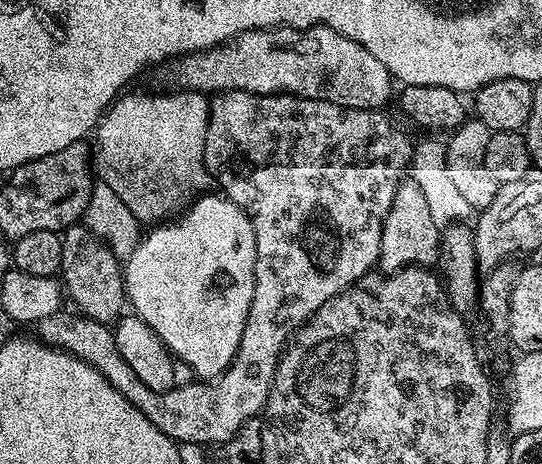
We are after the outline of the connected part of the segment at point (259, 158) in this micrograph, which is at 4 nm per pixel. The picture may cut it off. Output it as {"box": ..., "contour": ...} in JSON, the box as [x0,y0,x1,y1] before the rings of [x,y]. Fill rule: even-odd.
{"box":[36,89,414,447],"contour":[[[228,89],[225,93],[217,94],[209,102],[208,108],[210,117],[206,120],[206,138],[204,139],[204,151],[202,152],[202,164],[205,172],[207,174],[210,172],[218,180],[218,185],[222,188],[219,190],[229,197],[232,203],[239,205],[250,216],[250,222],[256,235],[256,275],[254,276],[256,287],[252,297],[252,307],[248,311],[244,335],[240,339],[240,347],[232,364],[226,368],[221,377],[209,383],[200,380],[195,380],[193,383],[178,383],[175,384],[173,389],[157,393],[148,387],[144,387],[144,383],[140,383],[140,379],[136,379],[136,373],[132,371],[132,367],[128,367],[128,363],[124,363],[124,355],[120,355],[120,351],[116,347],[116,339],[109,325],[101,325],[88,320],[74,311],[69,311],[70,313],[60,311],[56,315],[48,315],[48,319],[38,322],[36,337],[37,340],[43,341],[50,348],[62,349],[65,353],[70,353],[73,357],[78,357],[84,363],[88,363],[96,371],[100,371],[100,375],[104,375],[104,379],[108,379],[108,383],[112,383],[112,387],[116,387],[116,391],[120,391],[120,395],[124,395],[124,399],[128,399],[128,403],[135,405],[156,428],[164,431],[164,435],[171,437],[175,443],[182,442],[184,444],[198,444],[203,447],[217,447],[223,445],[225,441],[233,439],[247,423],[255,420],[265,410],[266,400],[274,382],[274,372],[278,366],[278,359],[282,355],[282,350],[288,344],[288,334],[291,332],[290,325],[298,327],[309,321],[317,309],[327,305],[334,297],[339,297],[345,289],[359,284],[362,278],[377,266],[380,257],[380,243],[382,242],[382,224],[392,207],[392,199],[398,190],[398,186],[403,180],[402,172],[405,169],[407,172],[408,166],[411,164],[414,156],[414,145],[412,141],[406,138],[404,130],[397,129],[385,117],[385,112],[372,109],[349,109],[320,99],[298,97],[295,93],[249,93],[248,91]]]}

